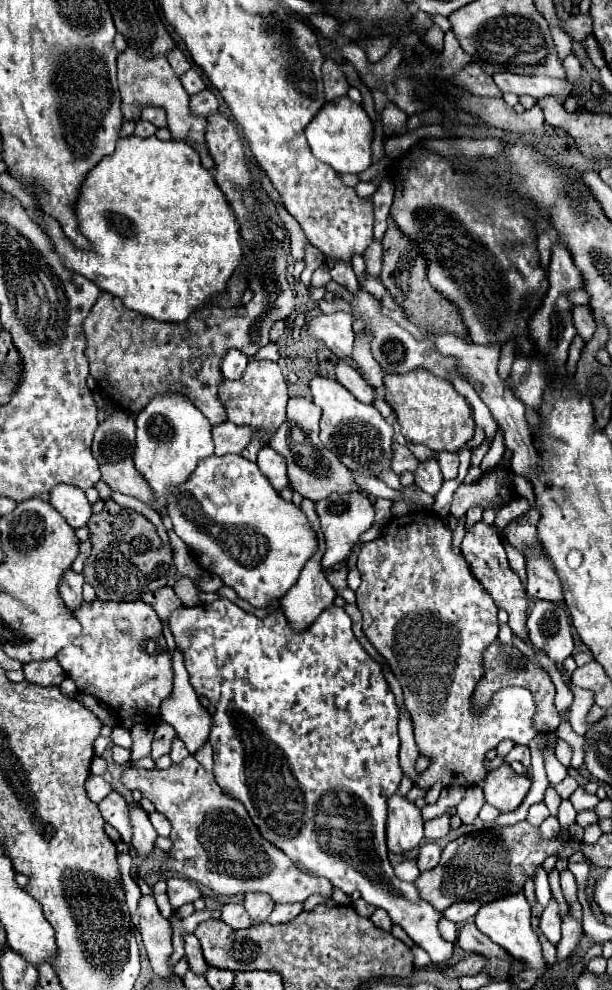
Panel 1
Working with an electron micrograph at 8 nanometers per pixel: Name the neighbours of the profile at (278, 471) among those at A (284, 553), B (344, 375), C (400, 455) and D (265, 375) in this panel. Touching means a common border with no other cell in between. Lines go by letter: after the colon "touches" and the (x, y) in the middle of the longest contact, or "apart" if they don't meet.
A: touches (266, 477)
B: apart
C: apart
D: touches (259, 450)

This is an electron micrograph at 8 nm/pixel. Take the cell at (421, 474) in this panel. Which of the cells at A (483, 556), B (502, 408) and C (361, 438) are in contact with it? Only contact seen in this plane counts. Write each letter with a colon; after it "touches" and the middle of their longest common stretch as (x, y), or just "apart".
A: apart
B: apart
C: apart

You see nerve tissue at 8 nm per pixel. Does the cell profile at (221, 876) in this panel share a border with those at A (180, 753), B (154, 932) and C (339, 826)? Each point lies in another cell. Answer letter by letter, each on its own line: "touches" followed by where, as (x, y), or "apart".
A: touches (182, 761)
B: apart
C: touches (264, 836)

